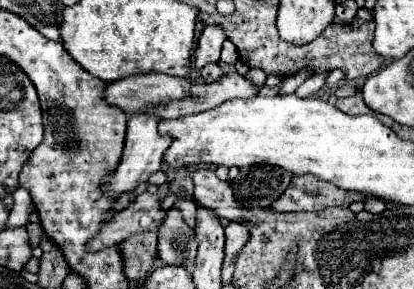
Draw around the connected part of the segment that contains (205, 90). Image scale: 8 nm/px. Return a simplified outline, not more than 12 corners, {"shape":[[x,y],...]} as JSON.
{"shape":[[240,74],[196,84],[202,98],[152,110],[160,118],[200,114],[234,98],[252,98],[258,88]]}

